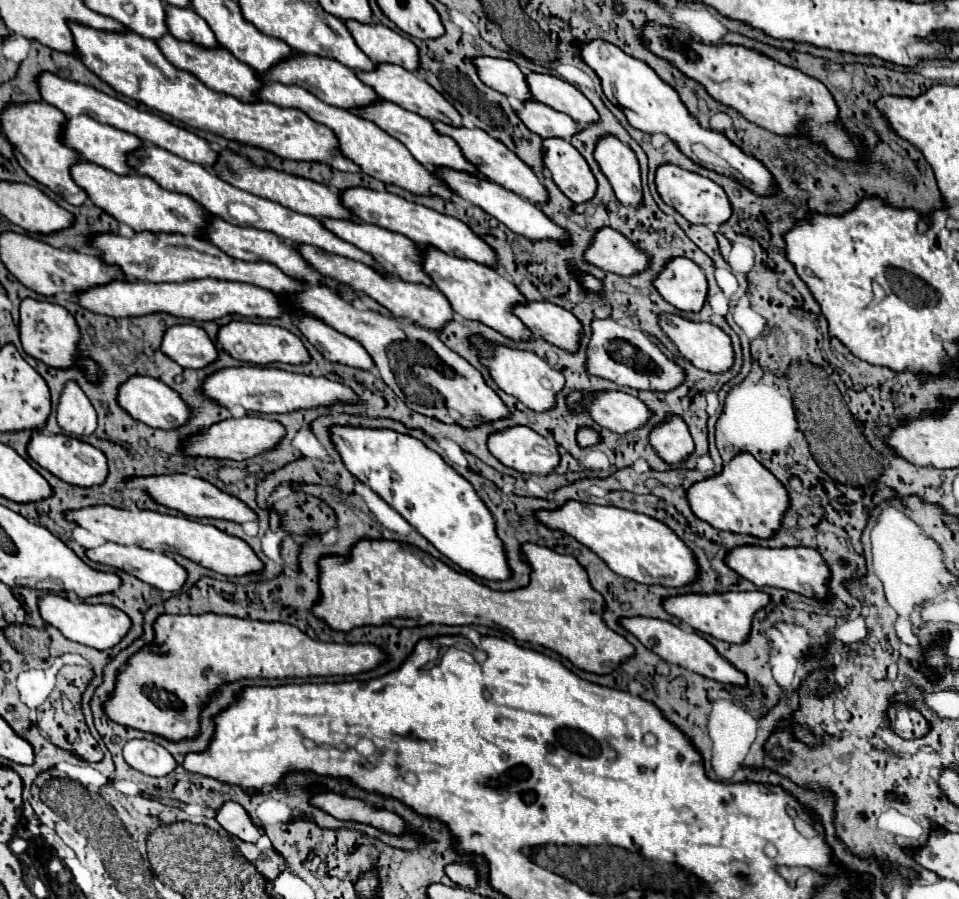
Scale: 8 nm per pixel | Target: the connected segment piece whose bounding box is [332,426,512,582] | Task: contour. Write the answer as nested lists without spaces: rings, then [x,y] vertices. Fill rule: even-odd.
[[[334,426],[332,440],[346,468],[398,514],[402,514],[406,522],[410,522],[456,566],[484,580],[498,582],[512,578],[506,548],[496,534],[494,516],[480,500],[472,484],[436,452],[428,450],[420,440],[394,430]],[[392,474],[398,474],[400,480],[392,480]]]

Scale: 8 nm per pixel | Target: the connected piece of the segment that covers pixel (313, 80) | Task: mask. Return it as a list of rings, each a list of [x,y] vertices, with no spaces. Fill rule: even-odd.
[[[296,54],[290,60],[280,62],[278,66],[270,68],[266,74],[260,74],[264,80],[274,80],[280,84],[294,84],[294,86],[302,86],[304,90],[312,92],[314,96],[318,96],[322,102],[330,104],[330,106],[338,106],[344,110],[352,110],[352,108],[366,108],[374,102],[380,100],[380,96],[374,92],[374,88],[366,86],[352,68],[344,66],[344,64],[336,64],[336,60],[324,60],[318,56],[308,56],[308,54]]]

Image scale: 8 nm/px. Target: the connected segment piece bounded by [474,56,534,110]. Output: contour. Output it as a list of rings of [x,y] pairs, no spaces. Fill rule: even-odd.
[[[480,56],[474,58],[474,64],[478,68],[480,80],[486,86],[506,94],[514,110],[522,109],[526,100],[534,100],[528,92],[528,82],[524,80],[522,70],[512,60]]]

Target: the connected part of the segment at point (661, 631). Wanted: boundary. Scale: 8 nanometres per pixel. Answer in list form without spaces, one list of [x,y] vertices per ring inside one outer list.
[[[624,618],[622,626],[626,630],[630,630],[648,650],[656,652],[660,658],[664,658],[670,664],[682,666],[690,672],[696,672],[700,676],[712,678],[712,680],[722,682],[722,684],[732,684],[732,686],[748,684],[744,672],[736,670],[724,656],[720,656],[720,652],[710,642],[706,642],[694,630],[686,630],[682,626],[674,626],[672,622],[664,622],[664,620],[656,620],[656,618]]]

